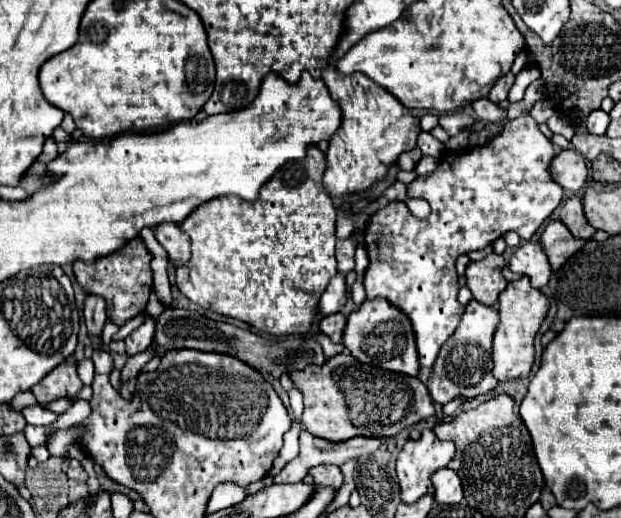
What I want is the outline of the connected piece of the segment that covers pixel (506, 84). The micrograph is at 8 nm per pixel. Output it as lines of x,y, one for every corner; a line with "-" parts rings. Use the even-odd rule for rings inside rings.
509,71
507,75
503,75
495,85
493,85
493,89
489,91
489,99
491,101
495,101
495,103
499,103
499,101
505,101
507,99
507,93
509,93
509,89
513,87
513,81
515,81
515,77
513,77
513,73

